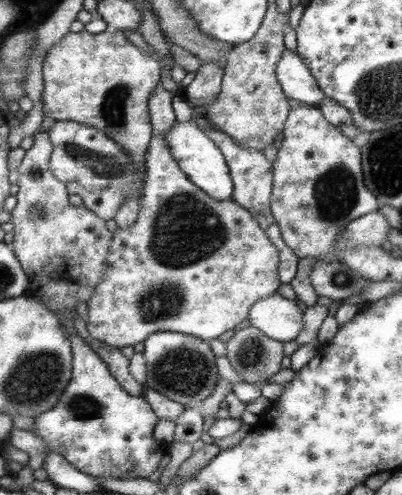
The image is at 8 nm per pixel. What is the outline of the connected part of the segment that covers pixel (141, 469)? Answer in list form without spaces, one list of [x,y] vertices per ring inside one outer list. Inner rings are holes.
[[[79,335],[72,338],[75,352],[75,375],[72,384],[66,390],[58,407],[35,419],[32,431],[43,436],[50,443],[53,452],[62,454],[81,471],[96,478],[107,476],[120,479],[130,471],[146,479],[158,468],[166,454],[164,450],[158,448],[158,440],[153,437],[158,415],[143,397],[130,395],[124,389],[117,375],[109,367],[109,363],[91,344],[85,342]]]

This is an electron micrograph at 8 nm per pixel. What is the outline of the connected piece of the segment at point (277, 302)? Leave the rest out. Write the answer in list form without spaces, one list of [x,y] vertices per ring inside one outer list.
[[[273,294],[250,309],[250,324],[278,342],[292,342],[304,328],[304,311],[296,302]]]

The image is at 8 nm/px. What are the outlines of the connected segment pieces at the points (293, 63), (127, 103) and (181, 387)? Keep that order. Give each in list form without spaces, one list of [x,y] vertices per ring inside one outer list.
[[[286,49],[277,64],[277,79],[292,100],[318,107],[325,93],[316,77],[296,51]]]
[[[88,29],[85,32],[71,32],[62,42],[52,48],[45,64],[45,100],[44,113],[46,118],[55,121],[74,121],[85,123],[110,134],[126,152],[131,163],[142,160],[148,142],[152,137],[152,114],[149,110],[153,90],[161,82],[160,61],[154,60],[147,52],[134,46],[123,31],[106,31],[94,34]]]
[[[158,331],[144,341],[147,366],[145,388],[156,390],[168,400],[185,406],[193,402],[200,402],[212,395],[212,390],[218,380],[218,370],[214,366],[214,354],[205,340],[170,331]]]

